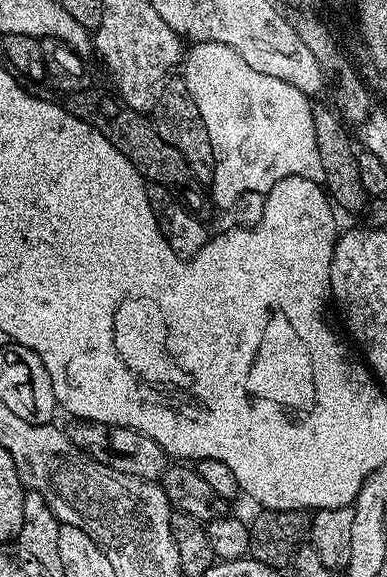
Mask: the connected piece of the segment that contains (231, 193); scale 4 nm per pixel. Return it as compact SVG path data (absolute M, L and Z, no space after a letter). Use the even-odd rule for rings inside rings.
M197 41L187 50L183 58L182 79L198 103L198 115L206 123L206 135L210 135L210 147L214 147L214 175L210 182L212 197L220 205L232 205L243 193L260 193L266 195L278 183L287 177L319 178L322 174L322 163L318 159L318 143L314 139L314 108L309 94L290 87L274 75L262 75L254 71L238 51L229 45L213 41Z

